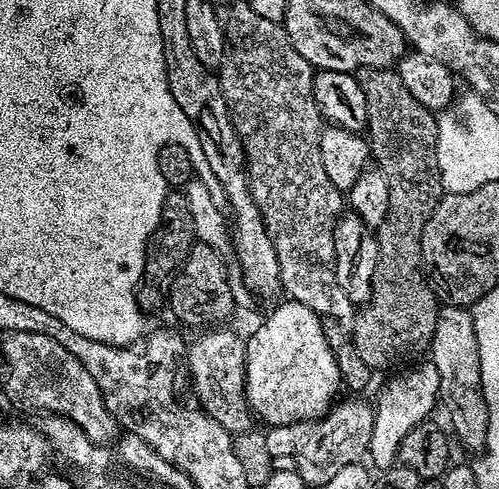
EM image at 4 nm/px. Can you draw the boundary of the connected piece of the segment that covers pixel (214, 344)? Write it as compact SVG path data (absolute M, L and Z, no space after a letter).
M213 328L208 332L201 332L194 342L190 341L187 346L187 359L189 358L189 374L193 377L193 386L197 389L197 398L200 409L209 417L214 418L224 430L236 436L247 430L250 425L251 411L245 400L245 343L244 337L240 338L229 328Z

